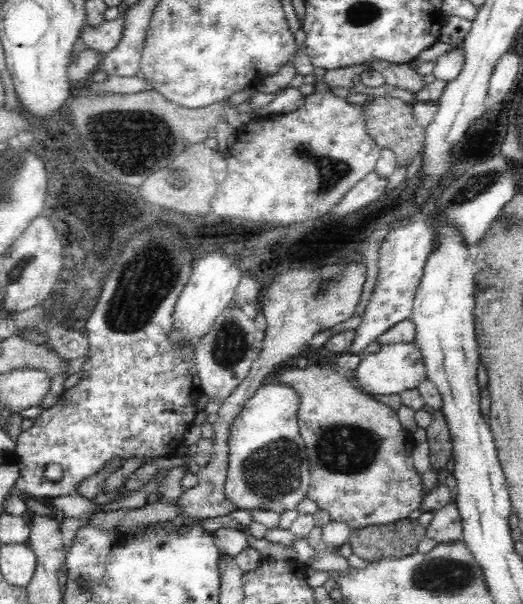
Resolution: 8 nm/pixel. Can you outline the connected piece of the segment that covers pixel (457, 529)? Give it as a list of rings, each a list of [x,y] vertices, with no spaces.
[[[455,504],[437,510],[432,517],[424,532],[427,538],[437,543],[452,543],[462,538],[462,524]]]

